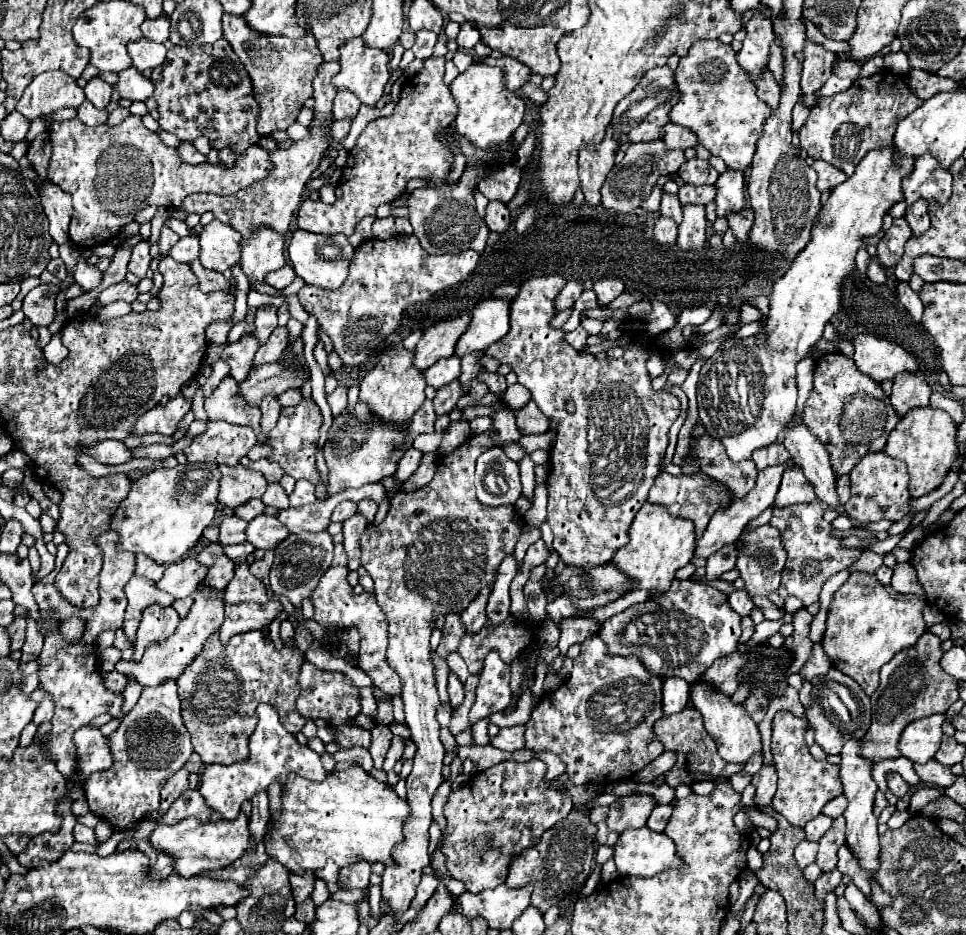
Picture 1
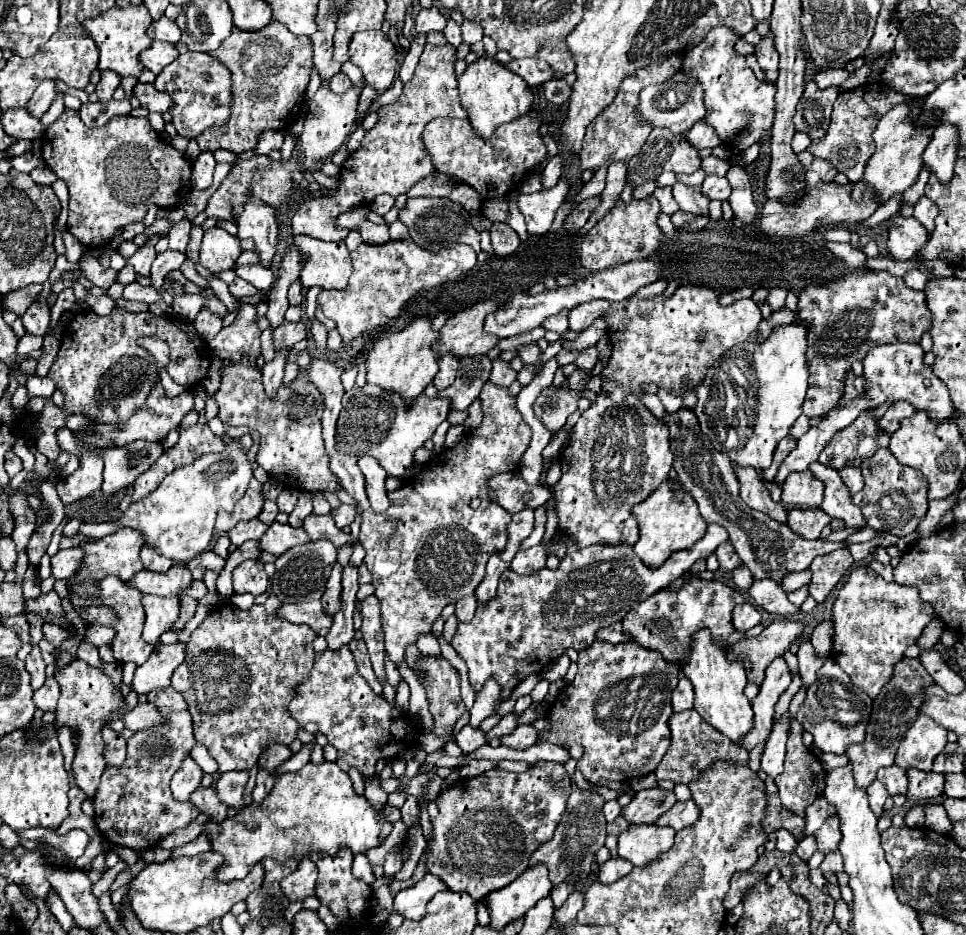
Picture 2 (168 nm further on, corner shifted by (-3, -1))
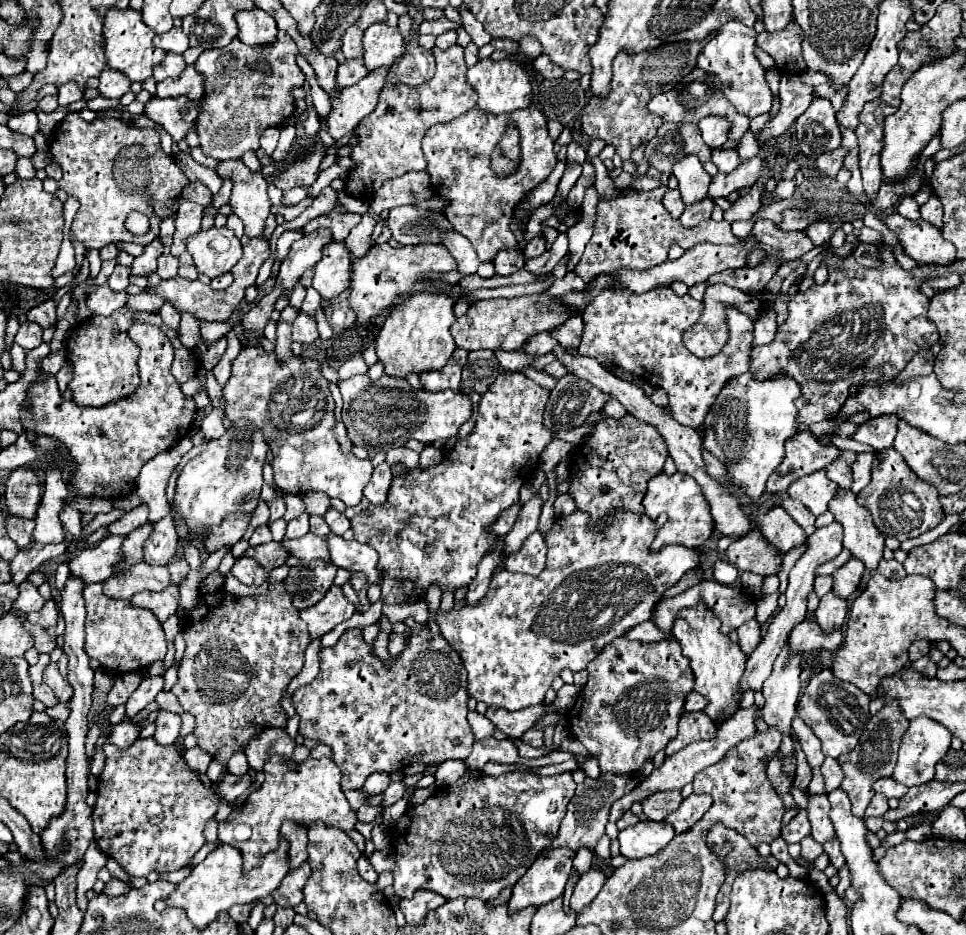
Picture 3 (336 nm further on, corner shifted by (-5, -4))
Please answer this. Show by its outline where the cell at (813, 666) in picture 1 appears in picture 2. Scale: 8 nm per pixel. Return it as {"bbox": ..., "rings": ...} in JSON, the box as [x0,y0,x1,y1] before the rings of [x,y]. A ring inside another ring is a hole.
{"bbox":[811,620,833,658],"rings":[[[823,620],[815,626],[811,634],[811,644],[819,656],[827,658],[831,654],[831,648],[833,648],[833,622],[831,620]]]}

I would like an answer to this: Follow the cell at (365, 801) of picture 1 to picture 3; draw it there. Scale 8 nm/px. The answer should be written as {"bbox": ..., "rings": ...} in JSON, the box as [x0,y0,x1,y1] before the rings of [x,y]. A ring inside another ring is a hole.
{"bbox":[219,755,357,873],"rings":[[[273,755],[265,763],[265,783],[247,797],[247,803],[235,809],[225,821],[219,823],[219,843],[239,847],[243,855],[243,869],[249,873],[259,865],[261,857],[275,851],[279,845],[279,827],[283,821],[295,821],[309,827],[317,819],[325,825],[343,829],[345,833],[355,829],[357,811],[347,803],[339,779],[341,771],[333,765],[331,759],[307,759],[303,763],[287,761],[279,755]]]}

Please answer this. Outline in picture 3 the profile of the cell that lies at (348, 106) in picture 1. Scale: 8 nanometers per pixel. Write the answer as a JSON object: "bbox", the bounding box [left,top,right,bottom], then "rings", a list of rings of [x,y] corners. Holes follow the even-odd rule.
{"bbox":[337,59,367,89],"rings":[[[347,59],[345,63],[339,65],[337,69],[337,85],[343,89],[343,87],[349,87],[353,83],[357,83],[361,77],[367,75],[367,69],[363,65],[361,59]]]}

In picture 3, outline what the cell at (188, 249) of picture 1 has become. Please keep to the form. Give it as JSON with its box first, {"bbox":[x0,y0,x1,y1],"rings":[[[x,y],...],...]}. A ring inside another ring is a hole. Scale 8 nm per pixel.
{"bbox":[157,253,179,280],"rings":[[[163,253],[159,257],[159,267],[157,267],[157,275],[162,280],[171,279],[178,274],[179,260],[177,257],[173,257],[171,253]]]}

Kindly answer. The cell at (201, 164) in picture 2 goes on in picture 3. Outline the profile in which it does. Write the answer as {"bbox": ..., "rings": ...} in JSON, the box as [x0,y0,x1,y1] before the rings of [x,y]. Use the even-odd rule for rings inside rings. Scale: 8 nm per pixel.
{"bbox":[215,159,271,237],"rings":[[[241,159],[219,161],[215,171],[219,177],[233,177],[233,199],[229,205],[233,213],[243,221],[245,235],[263,237],[265,219],[271,213],[267,179],[261,173],[249,171]]]}

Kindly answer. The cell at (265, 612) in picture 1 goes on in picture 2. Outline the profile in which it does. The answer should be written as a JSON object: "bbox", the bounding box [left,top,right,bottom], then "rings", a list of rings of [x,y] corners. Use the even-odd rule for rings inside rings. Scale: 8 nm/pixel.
{"bbox":[279,600,333,636],"rings":[[[319,600],[317,602],[283,604],[279,608],[279,616],[287,618],[289,622],[295,622],[295,624],[307,624],[319,636],[327,636],[331,624],[333,624],[333,616],[325,612],[325,608]]]}

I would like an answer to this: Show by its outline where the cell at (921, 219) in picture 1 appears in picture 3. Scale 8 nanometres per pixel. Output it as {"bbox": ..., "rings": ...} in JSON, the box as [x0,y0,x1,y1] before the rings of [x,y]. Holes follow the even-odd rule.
{"bbox":[921,195,943,229],"rings":[[[931,195],[931,199],[925,205],[921,205],[921,219],[935,225],[937,229],[943,227],[943,205],[935,195]]]}

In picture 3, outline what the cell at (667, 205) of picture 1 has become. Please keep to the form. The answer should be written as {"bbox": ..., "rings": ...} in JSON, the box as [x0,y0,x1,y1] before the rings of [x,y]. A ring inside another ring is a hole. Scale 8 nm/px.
{"bbox":[663,189,685,219],"rings":[[[667,189],[665,197],[663,197],[663,205],[665,205],[665,209],[671,213],[671,217],[675,217],[675,219],[677,219],[677,217],[683,213],[683,209],[685,209],[685,203],[681,201],[679,189],[675,189],[675,191]]]}

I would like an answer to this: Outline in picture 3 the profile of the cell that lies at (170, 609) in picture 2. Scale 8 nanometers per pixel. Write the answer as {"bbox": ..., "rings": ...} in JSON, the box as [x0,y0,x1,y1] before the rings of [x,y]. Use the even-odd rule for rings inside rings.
{"bbox":[131,585,179,623],"rings":[[[169,585],[169,589],[165,589],[161,593],[143,591],[143,593],[137,593],[135,597],[131,597],[131,603],[137,605],[137,607],[149,609],[159,619],[159,623],[165,623],[177,611],[179,587],[177,585]]]}

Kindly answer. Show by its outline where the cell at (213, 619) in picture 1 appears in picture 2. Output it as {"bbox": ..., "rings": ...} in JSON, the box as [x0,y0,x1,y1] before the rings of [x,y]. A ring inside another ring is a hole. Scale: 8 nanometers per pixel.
{"bbox":[133,644,185,694],"rings":[[[185,644],[161,646],[161,650],[149,656],[149,660],[135,670],[133,690],[137,694],[149,694],[155,688],[165,688],[171,684],[173,670],[185,658]]]}

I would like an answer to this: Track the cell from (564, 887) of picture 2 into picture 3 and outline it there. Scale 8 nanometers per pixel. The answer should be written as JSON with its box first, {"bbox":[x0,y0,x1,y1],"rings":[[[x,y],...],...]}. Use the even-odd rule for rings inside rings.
{"bbox":[571,847,593,877],"rings":[[[583,847],[583,849],[581,849],[581,851],[575,855],[575,859],[573,859],[571,875],[577,875],[577,877],[581,877],[583,873],[587,873],[587,871],[591,869],[591,859],[593,859],[593,853],[591,853],[591,849]]]}

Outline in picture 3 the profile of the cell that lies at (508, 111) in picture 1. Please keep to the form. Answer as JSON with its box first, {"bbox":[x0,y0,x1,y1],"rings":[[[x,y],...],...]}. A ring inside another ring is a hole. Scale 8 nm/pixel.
{"bbox":[467,59,533,115],"rings":[[[481,59],[473,67],[467,69],[467,83],[477,91],[479,109],[493,115],[525,109],[529,107],[531,97],[533,97],[533,79],[527,73],[525,65],[515,59],[501,59],[501,61]]]}

